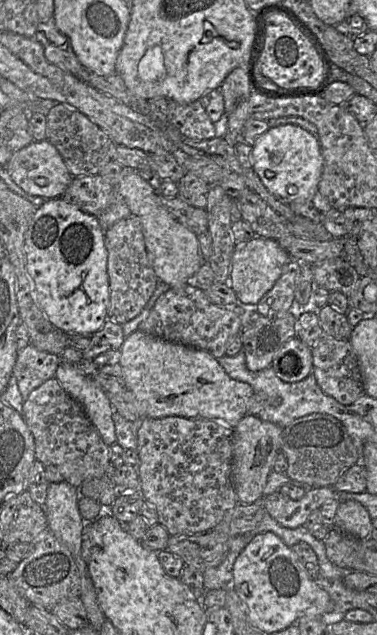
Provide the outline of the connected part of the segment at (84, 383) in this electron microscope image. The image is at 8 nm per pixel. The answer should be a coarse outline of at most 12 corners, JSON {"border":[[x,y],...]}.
{"border":[[61,361],[61,387],[107,446],[117,441],[113,407],[92,376]]}

